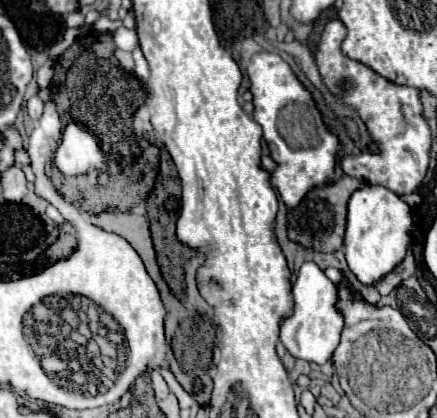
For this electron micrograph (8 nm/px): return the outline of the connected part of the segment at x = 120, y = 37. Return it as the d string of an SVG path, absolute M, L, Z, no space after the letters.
M118 27L118 29L114 31L114 43L116 43L116 47L118 47L118 49L132 51L132 49L138 45L136 31L126 29L126 27Z

